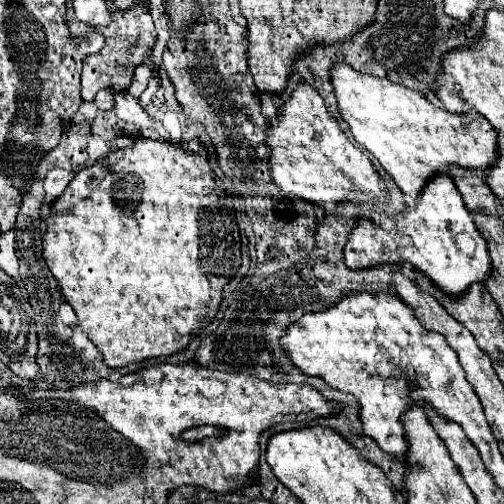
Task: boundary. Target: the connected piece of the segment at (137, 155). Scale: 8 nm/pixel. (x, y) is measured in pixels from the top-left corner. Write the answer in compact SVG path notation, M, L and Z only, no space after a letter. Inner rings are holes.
M137 137L133 141L133 145L121 149L117 153L111 153L111 157L107 159L107 165L95 163L89 169L77 171L75 179L67 185L63 195L53 203L55 213L47 215L47 219L45 219L45 223L47 223L47 231L43 235L45 263L51 269L53 277L59 281L65 301L73 307L73 311L77 315L77 325L95 343L95 347L103 355L103 361L111 369L125 367L129 363L139 363L139 361L145 361L145 359L175 355L189 345L191 337L195 335L195 331L199 331L199 327L205 321L213 321L217 317L223 287L237 275L237 269L241 267L241 237L239 237L237 221L227 221L225 217L213 217L213 213L223 211L223 207L217 207L217 203L215 205L209 203L213 187L215 187L215 179L213 179L213 171L209 169L205 149L199 151L199 153L191 153L185 147L179 147L179 145L169 145L169 143ZM111 191L115 191L115 199L141 201L141 203L139 205L125 205L125 207L117 205L111 199Z

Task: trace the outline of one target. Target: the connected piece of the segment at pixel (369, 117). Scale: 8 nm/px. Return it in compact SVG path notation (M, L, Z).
M345 63L331 69L331 79L341 117L349 125L355 141L383 165L387 175L393 177L413 203L435 175L449 175L451 167L463 167L481 175L499 157L495 129L475 111L467 115L447 113L409 87L363 75Z

